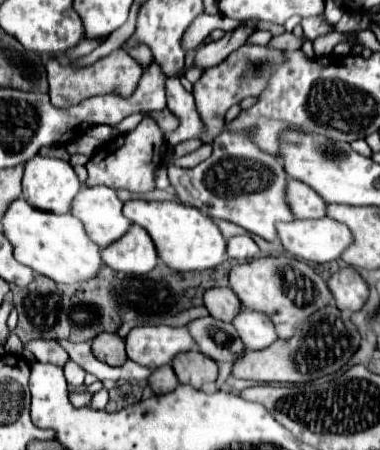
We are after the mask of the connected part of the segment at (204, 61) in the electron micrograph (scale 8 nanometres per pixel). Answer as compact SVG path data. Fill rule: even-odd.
M253 20L247 22L247 26L241 26L233 32L227 32L221 40L211 40L207 44L201 44L197 50L195 50L195 60L193 60L193 66L195 68L201 68L201 70L207 70L207 68L213 68L217 66L219 62L223 62L233 50L237 50L239 46L243 46L249 38L249 34L253 32Z

